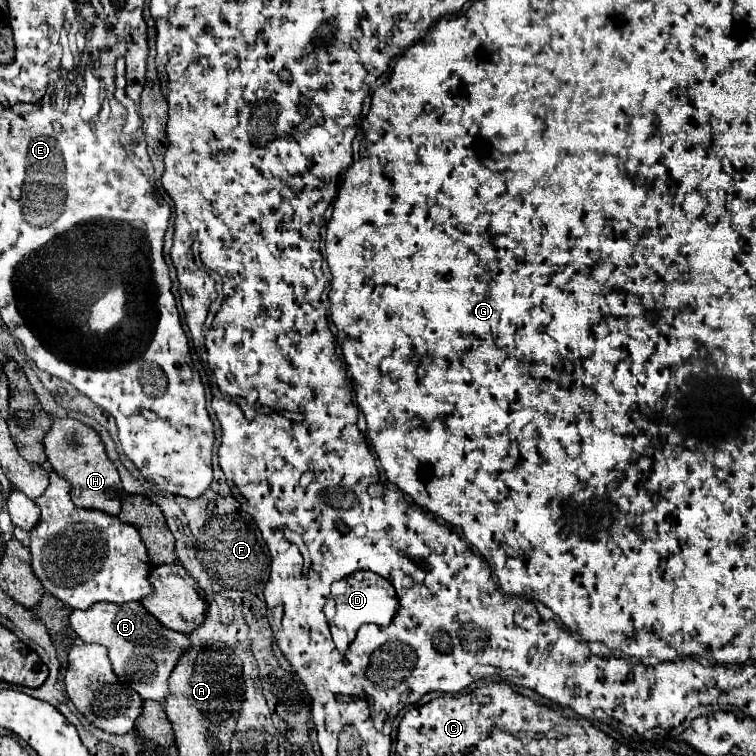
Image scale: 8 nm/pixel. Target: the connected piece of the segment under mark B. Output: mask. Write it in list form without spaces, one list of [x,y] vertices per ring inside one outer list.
[[[99,602],[89,610],[73,610],[69,616],[69,624],[83,642],[103,644],[109,652],[109,660],[117,678],[123,684],[131,686],[145,700],[165,700],[165,694],[169,692],[167,678],[173,672],[179,654],[183,654],[191,646],[187,636],[159,626],[159,622],[149,612],[141,610],[139,602]]]

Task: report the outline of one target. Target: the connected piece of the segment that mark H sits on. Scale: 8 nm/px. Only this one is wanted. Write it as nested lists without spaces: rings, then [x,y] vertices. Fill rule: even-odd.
[[[57,418],[51,426],[51,430],[45,434],[43,446],[45,446],[45,454],[47,454],[47,460],[51,462],[53,470],[71,484],[73,496],[79,498],[81,508],[101,510],[111,516],[119,514],[121,494],[123,494],[121,482],[119,482],[119,472],[113,466],[113,462],[109,460],[109,456],[105,454],[105,446],[101,442],[99,434],[91,426],[87,426],[75,418]]]

